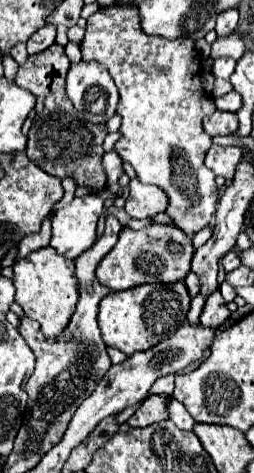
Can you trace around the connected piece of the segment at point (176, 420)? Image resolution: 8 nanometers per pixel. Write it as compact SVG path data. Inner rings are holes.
M173 396L167 402L167 410L169 410L169 420L173 420L173 424L181 430L191 430L195 420L191 420L191 414L183 408L183 404L179 404L179 400L175 400Z

